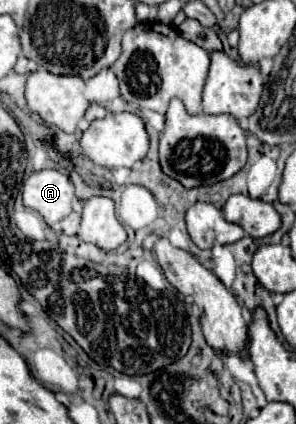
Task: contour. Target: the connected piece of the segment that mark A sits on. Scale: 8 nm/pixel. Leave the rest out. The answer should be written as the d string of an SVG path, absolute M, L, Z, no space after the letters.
M39 170L23 180L23 206L39 212L53 226L71 214L75 186L59 170Z

